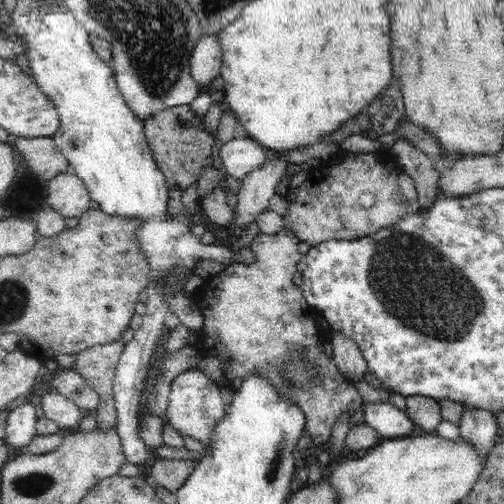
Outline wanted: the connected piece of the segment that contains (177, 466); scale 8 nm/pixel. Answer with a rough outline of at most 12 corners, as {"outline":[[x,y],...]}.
{"outline":[[163,459],[150,472],[160,487],[177,494],[194,461]]}

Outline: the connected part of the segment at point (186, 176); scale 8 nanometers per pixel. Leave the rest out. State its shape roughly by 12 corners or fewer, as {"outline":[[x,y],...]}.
{"outline":[[189,104],[144,123],[168,194],[197,186],[217,131]]}

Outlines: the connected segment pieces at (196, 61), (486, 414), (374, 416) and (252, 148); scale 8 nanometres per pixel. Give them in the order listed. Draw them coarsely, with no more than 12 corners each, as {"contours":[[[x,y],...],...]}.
{"contours":[[[217,33],[201,35],[190,72],[198,84],[220,75]],[[475,407],[459,418],[459,434],[485,463],[496,444],[494,413]],[[363,402],[381,437],[410,436],[413,424],[389,402]],[[246,136],[219,149],[227,174],[239,182],[262,168],[264,148]]]}

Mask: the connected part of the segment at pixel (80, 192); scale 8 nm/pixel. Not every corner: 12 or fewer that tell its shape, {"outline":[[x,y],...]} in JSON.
{"outline":[[71,169],[50,179],[47,201],[64,218],[90,210],[90,191]]}

